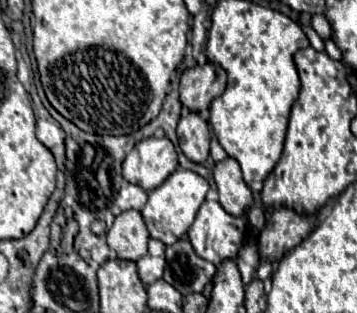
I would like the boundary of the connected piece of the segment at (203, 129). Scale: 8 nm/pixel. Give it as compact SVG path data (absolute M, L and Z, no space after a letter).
M185 113L177 125L179 147L193 163L203 163L209 157L209 125L197 113Z

